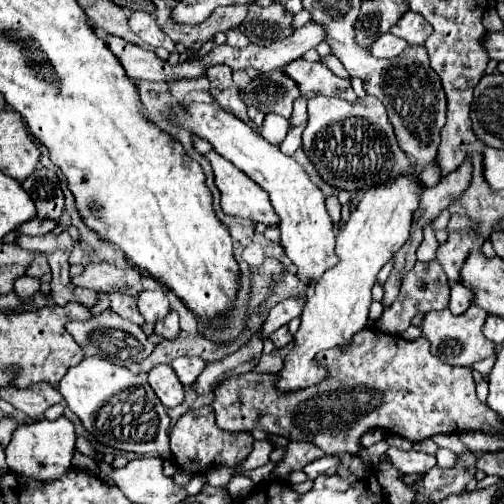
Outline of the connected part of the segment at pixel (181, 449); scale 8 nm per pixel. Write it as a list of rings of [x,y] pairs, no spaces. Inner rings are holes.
[[[199,407],[187,411],[171,429],[169,441],[171,441],[171,455],[175,465],[189,475],[205,475],[213,467],[237,467],[247,459],[253,447],[251,435],[247,437],[247,433],[221,431],[215,425],[215,415],[211,407]],[[247,439],[249,439],[249,451],[247,451]]]

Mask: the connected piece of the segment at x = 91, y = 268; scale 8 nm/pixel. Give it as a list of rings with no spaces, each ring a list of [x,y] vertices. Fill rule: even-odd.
[[[91,263],[85,267],[85,271],[73,279],[73,285],[87,287],[93,291],[125,291],[127,295],[137,297],[143,291],[141,275],[137,269],[119,269],[111,263]]]

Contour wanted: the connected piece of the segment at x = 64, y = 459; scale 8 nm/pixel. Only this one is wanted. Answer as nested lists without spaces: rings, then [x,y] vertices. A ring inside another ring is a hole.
[[[59,417],[55,421],[43,419],[43,421],[37,421],[35,425],[19,425],[13,433],[11,443],[5,449],[5,455],[7,455],[7,465],[13,473],[47,483],[71,471],[73,449],[75,449],[73,423],[65,417]]]

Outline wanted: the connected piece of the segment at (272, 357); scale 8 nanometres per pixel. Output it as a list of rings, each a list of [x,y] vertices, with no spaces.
[[[289,345],[289,347],[285,347],[283,351],[273,351],[273,353],[269,353],[269,355],[261,355],[261,361],[257,363],[257,367],[255,367],[255,373],[269,373],[269,375],[273,375],[273,373],[277,373],[279,369],[281,369],[281,363],[283,363],[283,357],[285,357],[285,351],[287,349],[291,349],[293,345]]]

